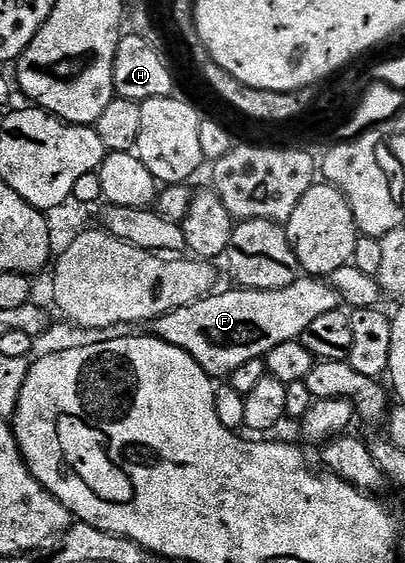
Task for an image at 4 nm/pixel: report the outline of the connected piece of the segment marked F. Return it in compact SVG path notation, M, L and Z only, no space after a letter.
M301 278L282 290L235 291L220 293L217 291L215 294L205 296L202 300L196 300L192 304L167 312L164 316L156 317L150 324L151 335L158 337L159 340L165 340L170 346L178 346L178 350L186 350L186 354L190 354L190 358L194 358L194 362L198 362L198 366L202 366L202 370L206 370L209 376L228 378L234 370L238 370L238 366L251 360L264 358L276 346L291 340L299 341L304 335L306 326L310 326L314 318L333 312L342 304L340 293L332 287L331 283L320 278Z

